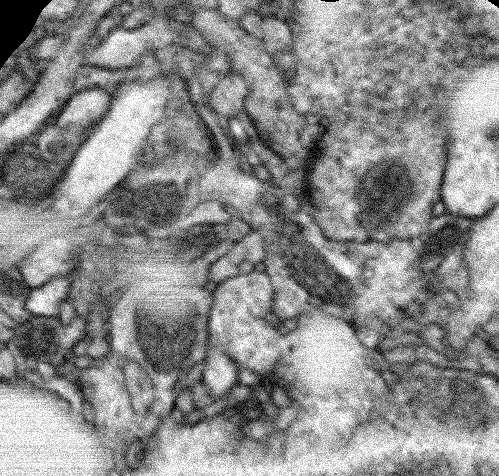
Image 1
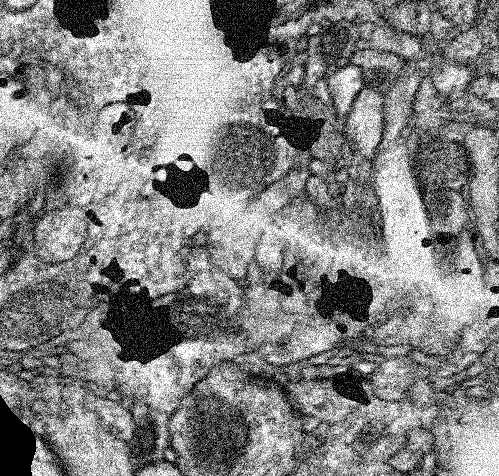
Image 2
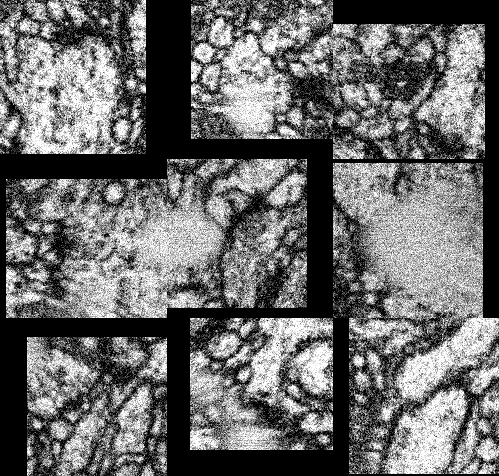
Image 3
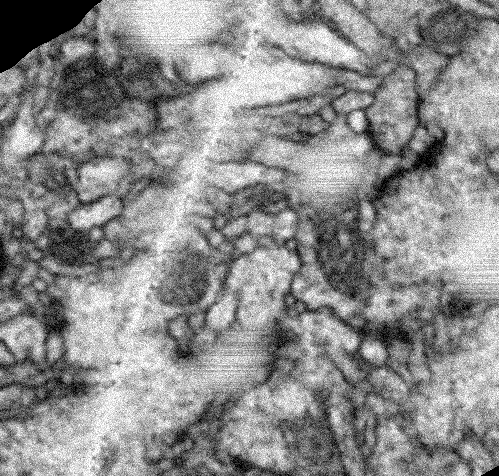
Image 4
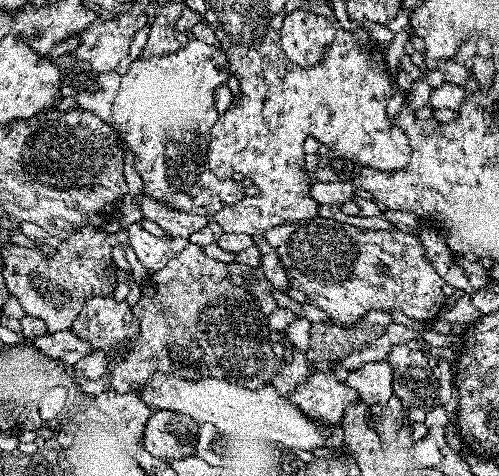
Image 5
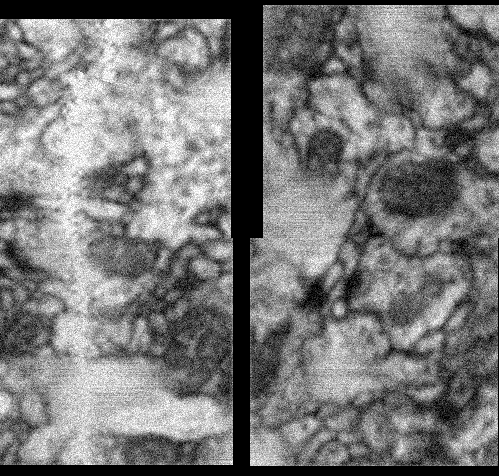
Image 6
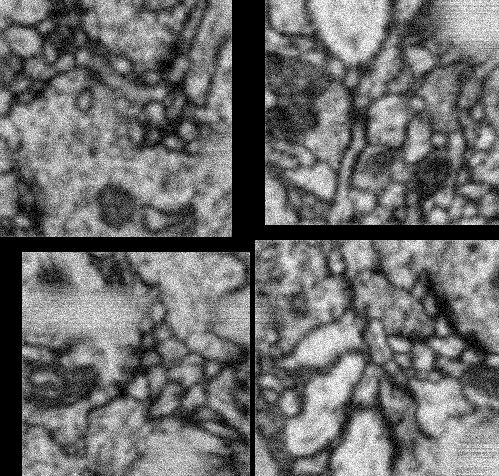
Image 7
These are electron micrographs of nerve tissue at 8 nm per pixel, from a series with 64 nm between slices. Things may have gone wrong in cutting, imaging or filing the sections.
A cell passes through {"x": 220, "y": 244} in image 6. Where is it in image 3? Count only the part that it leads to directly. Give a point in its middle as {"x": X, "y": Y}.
{"x": 210, "y": 73}

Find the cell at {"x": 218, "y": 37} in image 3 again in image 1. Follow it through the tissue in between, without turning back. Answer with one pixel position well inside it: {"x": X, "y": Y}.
{"x": 254, "y": 250}

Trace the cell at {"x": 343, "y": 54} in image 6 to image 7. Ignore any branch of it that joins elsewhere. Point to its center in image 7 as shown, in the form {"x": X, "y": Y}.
{"x": 170, "y": 349}

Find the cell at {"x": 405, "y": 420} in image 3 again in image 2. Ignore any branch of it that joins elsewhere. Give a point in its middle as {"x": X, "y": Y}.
{"x": 408, "y": 236}

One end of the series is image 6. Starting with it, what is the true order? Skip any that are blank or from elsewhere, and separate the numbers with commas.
6, 5, 2, 1, 7, 4, 3

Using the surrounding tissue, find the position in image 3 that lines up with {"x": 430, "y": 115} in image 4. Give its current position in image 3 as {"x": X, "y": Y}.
{"x": 38, "y": 223}

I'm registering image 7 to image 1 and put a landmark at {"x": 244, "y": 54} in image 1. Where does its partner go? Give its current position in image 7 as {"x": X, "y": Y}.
{"x": 355, "y": 293}

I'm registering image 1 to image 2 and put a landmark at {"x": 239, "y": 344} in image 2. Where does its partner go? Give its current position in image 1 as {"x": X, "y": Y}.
{"x": 304, "y": 236}

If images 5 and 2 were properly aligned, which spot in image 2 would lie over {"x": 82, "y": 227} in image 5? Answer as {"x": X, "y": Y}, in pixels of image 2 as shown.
{"x": 288, "y": 404}

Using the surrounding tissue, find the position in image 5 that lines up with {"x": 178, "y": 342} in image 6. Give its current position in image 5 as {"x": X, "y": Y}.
{"x": 257, "y": 333}

